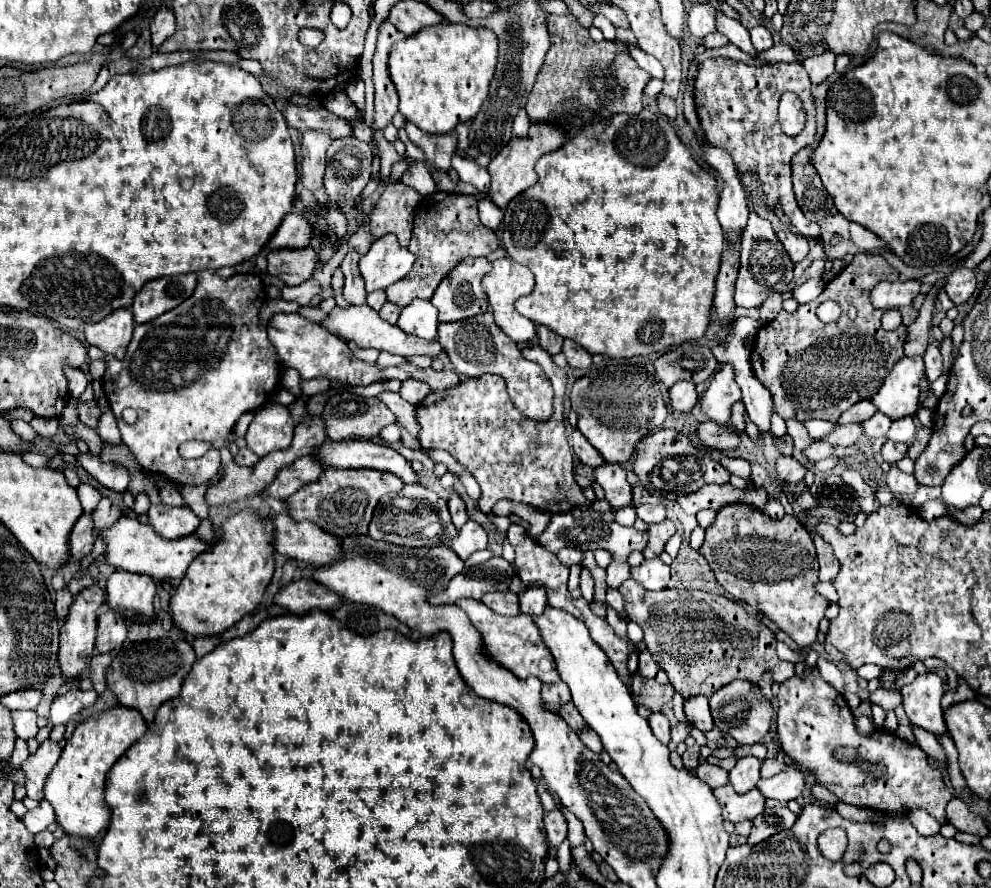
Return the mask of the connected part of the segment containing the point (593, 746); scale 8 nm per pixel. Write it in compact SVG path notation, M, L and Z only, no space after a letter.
M590 730L590 732L582 732L580 734L580 740L584 742L584 744L588 744L588 748L594 752L594 754L602 754L604 752L604 746L602 746L602 742L600 742L600 738Z

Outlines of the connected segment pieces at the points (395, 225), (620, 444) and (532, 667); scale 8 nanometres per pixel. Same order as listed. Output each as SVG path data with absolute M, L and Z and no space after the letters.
M388 184L378 204L370 214L370 234L380 238L388 232L398 236L402 246L408 246L412 232L412 218L422 196L406 184Z
M608 366L598 372L598 376L582 376L574 382L570 390L570 406L578 414L578 430L588 438L588 442L604 456L606 462L622 464L632 458L634 444L644 436L656 430L666 420L666 404L660 390L660 380L652 370L640 366Z
M460 600L456 602L472 620L472 624L480 630L484 650L486 654L496 660L498 664L506 666L510 672L514 672L518 678L528 678L528 676L538 676L542 682L556 682L560 676L556 674L556 662L552 658L552 652L548 646L544 646L534 622L526 614L518 614L514 618L506 616L496 616L488 606L484 606L480 600Z

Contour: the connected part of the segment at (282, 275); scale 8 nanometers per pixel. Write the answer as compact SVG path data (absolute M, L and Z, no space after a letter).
M294 248L294 250L272 250L268 252L268 274L278 276L288 286L298 286L308 280L320 262L316 248Z

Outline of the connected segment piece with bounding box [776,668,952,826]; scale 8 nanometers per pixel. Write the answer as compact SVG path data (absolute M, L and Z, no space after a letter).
M812 668L806 678L796 676L780 684L776 698L780 748L792 762L814 772L816 782L842 802L896 818L908 816L914 810L926 810L942 826L948 824L944 806L950 802L952 792L946 788L942 772L928 762L926 752L884 728L876 730L876 734L860 736L848 712L848 702L820 676L818 668Z

